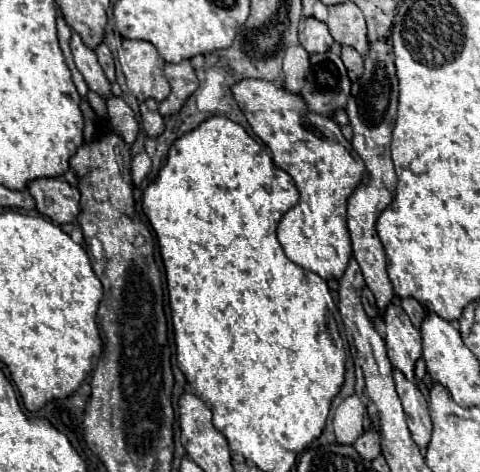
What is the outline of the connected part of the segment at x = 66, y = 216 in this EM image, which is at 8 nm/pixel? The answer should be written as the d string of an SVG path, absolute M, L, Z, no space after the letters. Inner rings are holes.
M53 177L53 179L35 179L27 185L29 193L35 199L37 211L51 221L75 223L79 215L79 201L73 197L73 189L67 181Z

